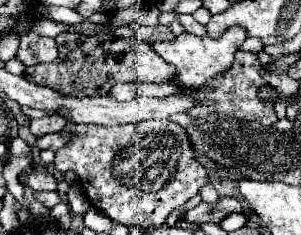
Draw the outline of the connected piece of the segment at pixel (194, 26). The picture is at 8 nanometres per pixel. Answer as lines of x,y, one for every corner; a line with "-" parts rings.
177,16
177,20
179,20
179,24
185,28
185,32
191,32
191,34
195,34
195,36
203,36
207,30
205,30
205,26
201,26
193,16

